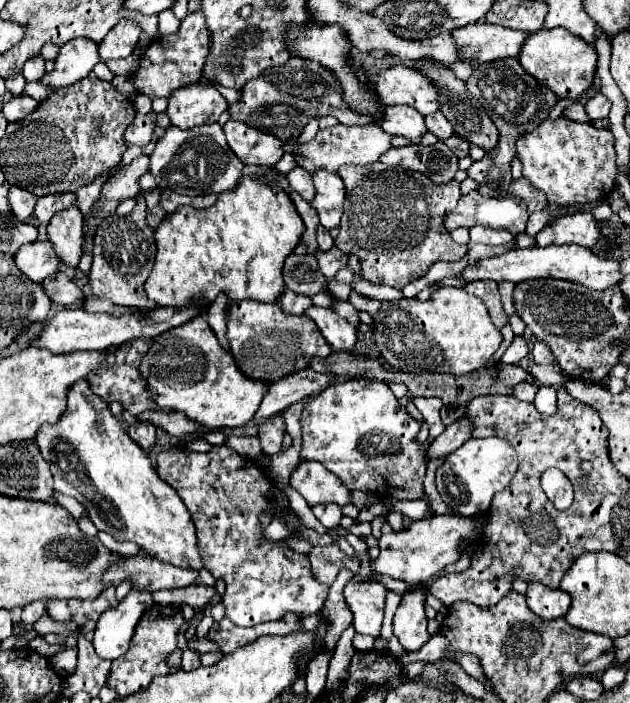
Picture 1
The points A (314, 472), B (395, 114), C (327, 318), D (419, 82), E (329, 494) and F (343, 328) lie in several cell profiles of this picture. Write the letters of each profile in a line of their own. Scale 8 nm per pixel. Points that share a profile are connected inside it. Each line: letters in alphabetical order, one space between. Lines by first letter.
A E
B
C F
D

